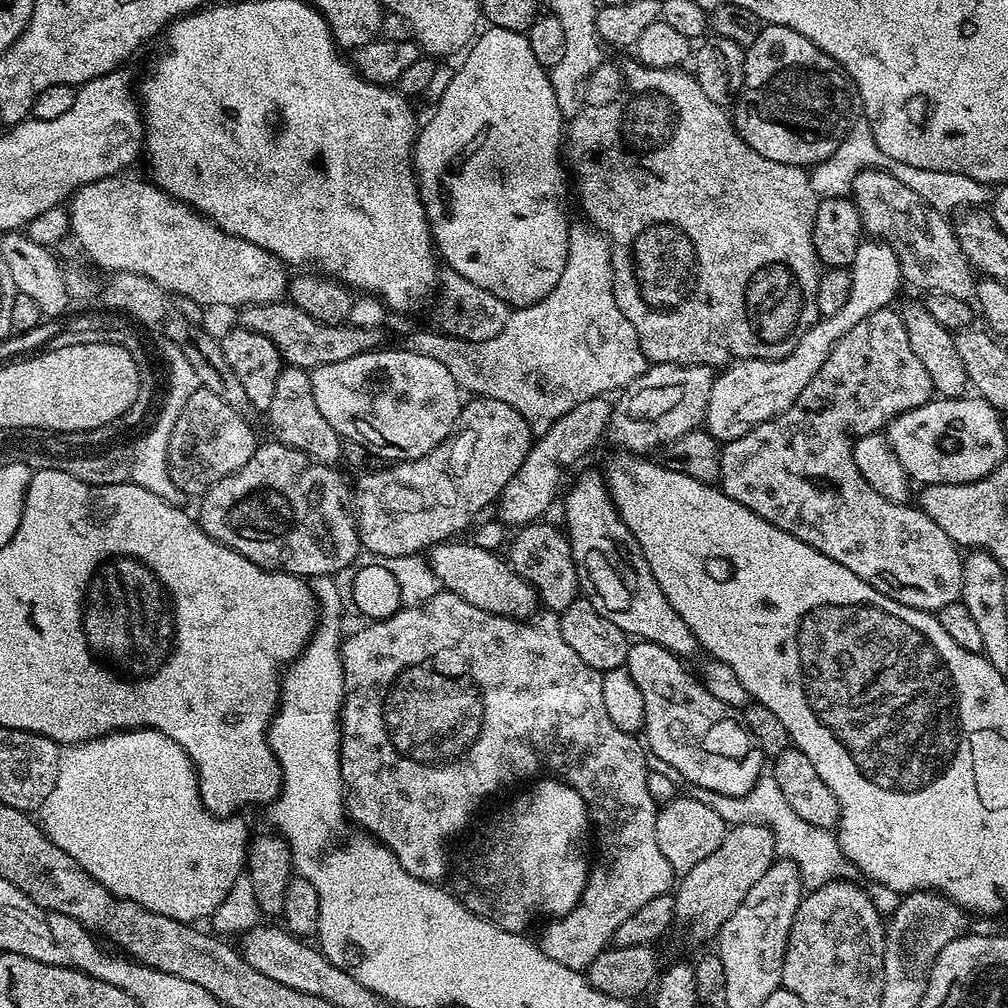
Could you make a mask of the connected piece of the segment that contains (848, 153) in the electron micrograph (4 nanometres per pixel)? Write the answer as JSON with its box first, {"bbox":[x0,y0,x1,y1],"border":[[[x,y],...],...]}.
{"bbox":[810,118,990,214],"border":[[[863,118],[857,119],[848,129],[844,141],[834,150],[834,154],[830,158],[826,158],[821,164],[815,165],[811,169],[810,175],[814,190],[820,188],[817,197],[847,197],[851,193],[855,176],[864,168],[884,169],[894,178],[898,178],[899,182],[910,186],[910,189],[924,199],[934,211],[943,214],[968,210],[973,206],[984,206],[990,200],[989,185],[978,182],[974,178],[966,178],[966,174],[947,172],[946,170],[918,170],[918,166],[906,166],[906,162],[898,162],[898,158],[890,158],[890,154],[882,154],[882,150],[878,150],[872,132],[868,128],[868,121]]]}

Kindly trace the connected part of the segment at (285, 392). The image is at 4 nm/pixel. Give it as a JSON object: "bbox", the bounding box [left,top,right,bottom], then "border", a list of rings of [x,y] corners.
{"bbox":[266,366,342,465],"border":[[[291,366],[282,368],[275,383],[274,398],[271,399],[270,406],[266,411],[266,417],[272,423],[272,432],[276,435],[273,437],[279,443],[290,446],[294,450],[302,450],[302,454],[306,454],[311,460],[317,460],[319,464],[335,465],[341,459],[340,446],[342,437],[334,430],[334,426],[330,426],[330,422],[326,422],[326,418],[322,418],[322,413],[318,410],[317,404],[314,403],[312,377],[309,369],[293,368]]]}

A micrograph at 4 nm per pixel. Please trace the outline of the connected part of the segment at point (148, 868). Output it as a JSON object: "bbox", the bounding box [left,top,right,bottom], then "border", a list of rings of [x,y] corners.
{"bbox":[38,728,250,922],"border":[[[129,728],[122,732],[110,732],[96,740],[87,740],[85,744],[69,744],[60,753],[58,762],[58,778],[54,782],[54,790],[50,790],[50,798],[38,810],[38,820],[45,835],[52,840],[54,846],[66,850],[78,866],[90,873],[97,882],[106,886],[106,890],[121,900],[133,900],[150,912],[157,912],[166,918],[183,920],[185,922],[200,922],[200,919],[211,917],[223,899],[226,898],[235,880],[242,875],[246,868],[250,831],[244,825],[243,815],[213,816],[206,811],[200,801],[200,784],[196,780],[196,768],[191,758],[174,742],[153,728]]]}

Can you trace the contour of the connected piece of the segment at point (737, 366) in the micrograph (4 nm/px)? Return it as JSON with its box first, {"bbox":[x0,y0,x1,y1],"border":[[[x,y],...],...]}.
{"bbox":[703,238,902,442],"border":[[[875,238],[861,242],[850,271],[850,298],[846,298],[846,306],[842,306],[838,314],[821,316],[814,326],[810,326],[810,330],[806,330],[806,334],[802,334],[788,356],[780,360],[736,360],[713,379],[703,427],[715,440],[727,442],[742,438],[742,434],[754,430],[754,426],[773,420],[787,408],[794,406],[798,394],[802,394],[802,390],[810,386],[810,378],[814,378],[814,374],[822,370],[822,362],[830,358],[830,350],[834,350],[837,342],[851,328],[858,326],[862,318],[889,307],[896,291],[902,287],[896,252],[890,245]]]}

